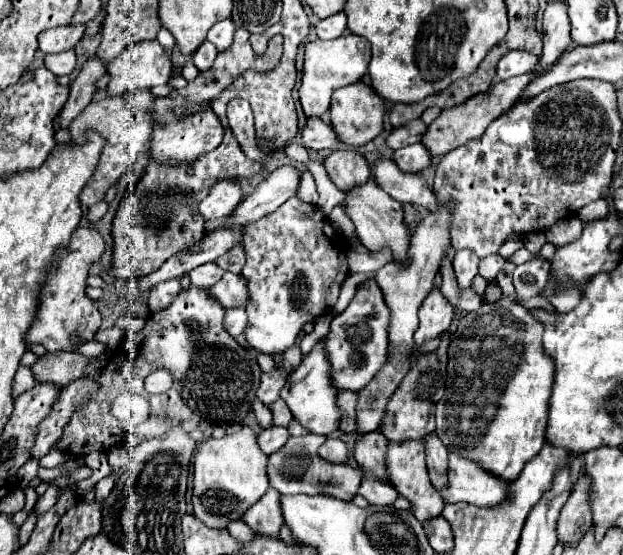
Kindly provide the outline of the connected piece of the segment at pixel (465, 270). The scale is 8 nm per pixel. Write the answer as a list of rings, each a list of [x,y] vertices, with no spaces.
[[[459,250],[453,258],[453,268],[457,274],[457,284],[461,290],[471,286],[471,280],[477,276],[477,264],[479,258],[471,254],[471,250]]]

